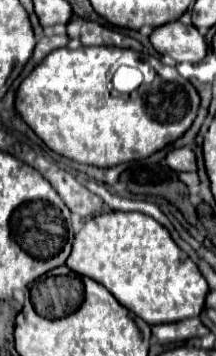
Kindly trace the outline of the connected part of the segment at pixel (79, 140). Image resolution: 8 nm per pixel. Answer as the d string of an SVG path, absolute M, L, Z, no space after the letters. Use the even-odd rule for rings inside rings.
M62 47L62 49L56 49L52 51L50 55L46 55L34 69L32 73L20 83L18 91L16 91L16 113L26 121L26 125L56 153L76 161L76 163L84 163L84 165L96 165L96 167L114 167L114 165L120 165L120 163L128 163L128 161L136 161L136 159L144 159L148 155L152 155L154 151L166 147L168 143L176 141L190 125L192 121L196 119L196 113L198 113L198 103L200 103L200 97L196 93L196 89L192 87L192 83L184 77L178 75L178 71L174 67L168 67L168 65L162 65L158 59L154 61L148 61L146 57L142 57L142 53L138 51L128 51L128 49L112 49L112 47L78 47L78 49L68 49L68 47ZM120 65L130 65L130 67L138 67L142 73L144 73L144 83L132 91L132 93L118 93L114 87L112 87L112 75L114 71L120 67Z

